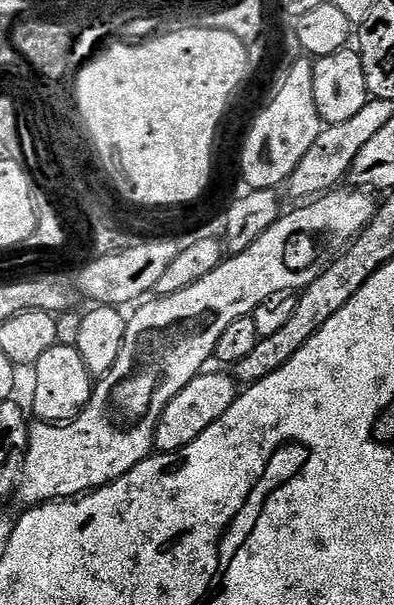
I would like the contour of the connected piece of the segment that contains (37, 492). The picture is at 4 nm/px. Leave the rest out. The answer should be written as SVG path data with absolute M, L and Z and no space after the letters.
M331 190L301 206L294 206L298 208L291 212L289 209L279 216L273 226L264 230L264 234L248 246L248 250L223 259L221 264L204 274L200 282L192 282L192 286L176 294L147 299L138 306L143 308L135 307L134 317L131 315L126 321L120 358L116 358L116 366L112 366L112 370L108 370L108 374L93 385L90 400L82 413L60 424L30 424L30 441L26 447L22 478L16 489L17 499L22 499L23 505L33 506L85 496L87 492L119 480L151 455L155 451L154 431L162 411L168 402L172 402L172 398L176 398L176 394L180 394L180 390L184 390L184 386L188 386L188 382L192 382L192 378L200 375L209 365L206 363L211 363L216 342L220 342L220 334L224 334L225 328L236 322L236 318L253 314L260 302L268 298L279 296L282 292L301 293L303 288L316 282L318 275L366 229L376 207L376 200L370 197L373 195L366 190L342 191Z

